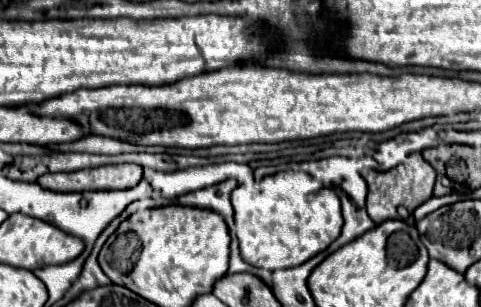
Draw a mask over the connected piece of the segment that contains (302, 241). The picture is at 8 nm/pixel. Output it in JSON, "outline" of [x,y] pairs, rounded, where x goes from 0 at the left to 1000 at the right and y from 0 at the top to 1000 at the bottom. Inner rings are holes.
{"outline":[[[588,557],[553,573],[541,593],[503,599],[482,625],[491,762],[507,853],[561,886],[611,873],[678,814],[703,775],[711,749],[707,651],[690,632],[690,619],[674,612],[661,632],[620,645],[611,616],[640,616],[642,583],[642,567],[632,560]]]}

